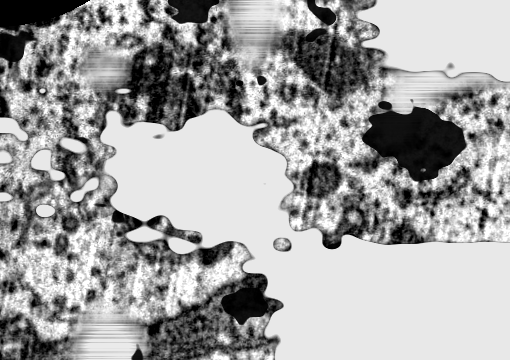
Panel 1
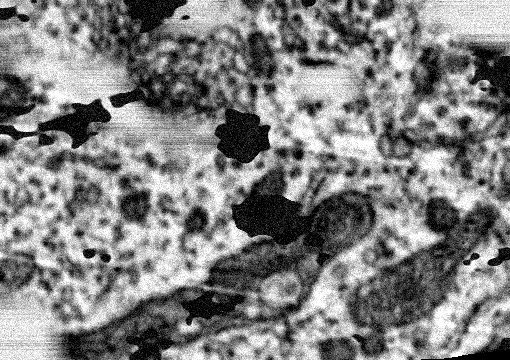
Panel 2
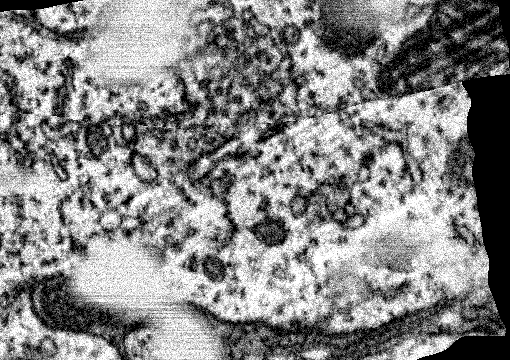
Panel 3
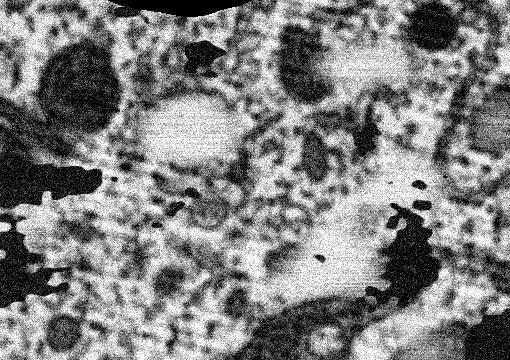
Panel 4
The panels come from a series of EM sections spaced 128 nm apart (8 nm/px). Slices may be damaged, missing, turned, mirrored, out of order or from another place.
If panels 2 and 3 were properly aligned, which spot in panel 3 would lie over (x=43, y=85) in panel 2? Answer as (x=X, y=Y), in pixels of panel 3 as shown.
(x=355, y=73)

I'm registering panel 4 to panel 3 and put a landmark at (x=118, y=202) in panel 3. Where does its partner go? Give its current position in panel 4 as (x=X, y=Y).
(x=306, y=196)

